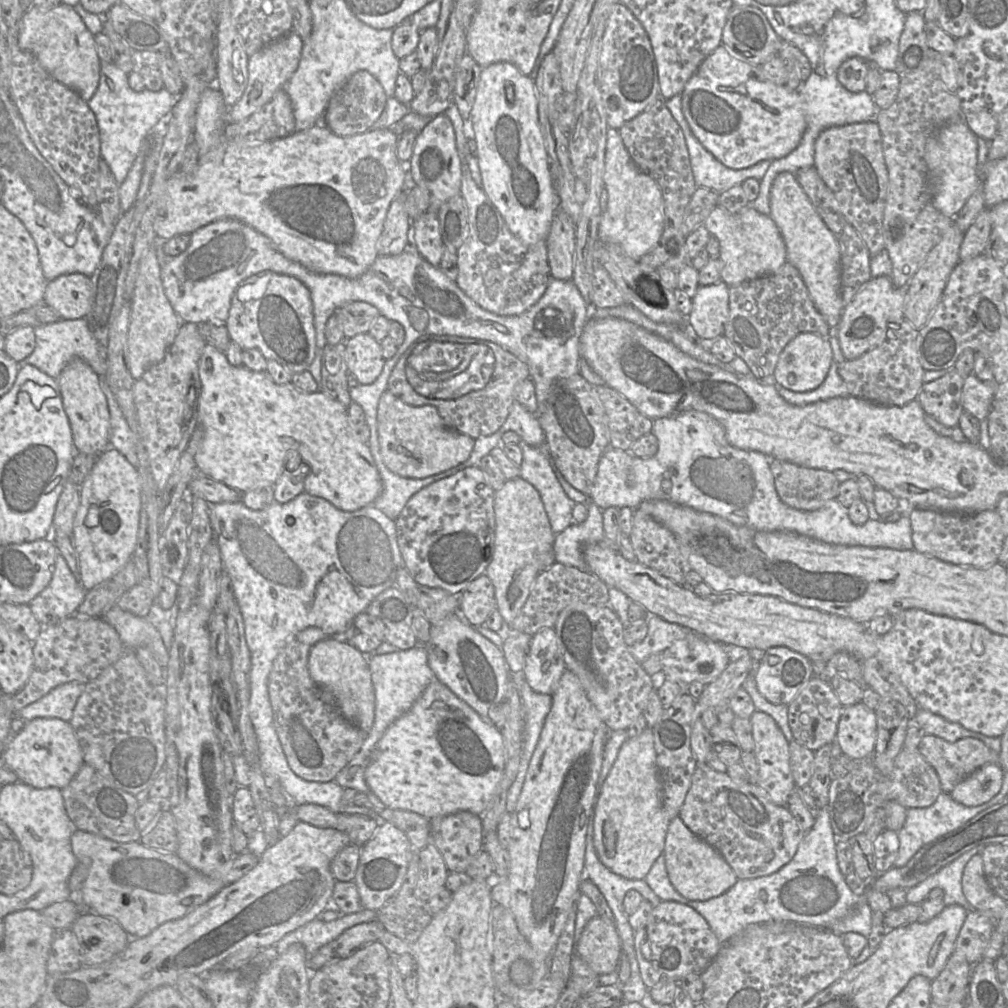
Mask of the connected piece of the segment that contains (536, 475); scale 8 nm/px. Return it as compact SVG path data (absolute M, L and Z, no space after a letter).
M521 444L523 459L520 478L529 482L538 491L548 516L551 529L558 534L572 522L573 501L568 498L559 483L546 444L532 447Z

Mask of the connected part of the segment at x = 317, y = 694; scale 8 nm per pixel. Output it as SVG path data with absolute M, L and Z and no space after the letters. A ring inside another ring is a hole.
M316 627L299 631L280 651L268 676L274 725L288 765L296 775L307 781L333 781L358 752L366 735L341 713L332 697L310 676L310 650L328 637Z

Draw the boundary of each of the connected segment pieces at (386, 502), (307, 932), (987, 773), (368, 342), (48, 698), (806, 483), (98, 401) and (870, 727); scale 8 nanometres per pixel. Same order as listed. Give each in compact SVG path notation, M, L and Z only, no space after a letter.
M377 424L374 428L375 429L372 429L372 437L369 439L368 446L382 480L382 491L373 502L372 506L380 510L391 520L395 521L415 492L415 489L411 487L420 487L420 485L399 482L399 479L407 479L394 474L386 467L381 455Z
M318 918L300 926L284 935L274 948L278 955L284 953L287 948L300 943L304 946L308 958L313 956L322 946L338 938L345 930L359 924L358 921L322 921Z
M998 763L986 764L957 784L949 794L962 805L979 806L999 793L1004 773Z
M369 333L358 334L345 340L345 360L349 373L352 373L359 384L373 383L381 374L386 360L383 358L382 347Z
M71 681L56 686L40 699L20 709L15 716L25 721L34 718L72 719L76 703L85 688L85 684Z
M771 459L770 469L781 501L803 511L814 511L838 495L840 482L833 472Z
M73 358L65 366L56 380L60 388L63 408L70 423L77 452L98 456L110 447L110 414L107 399L101 390L101 378L84 360L81 358Z
M862 702L842 708L836 741L843 754L856 760L873 755L877 739L874 710Z

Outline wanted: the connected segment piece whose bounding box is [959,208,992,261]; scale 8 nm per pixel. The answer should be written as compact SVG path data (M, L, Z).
M984 208L964 233L960 246L960 261L970 260L981 255L992 232L989 208Z

